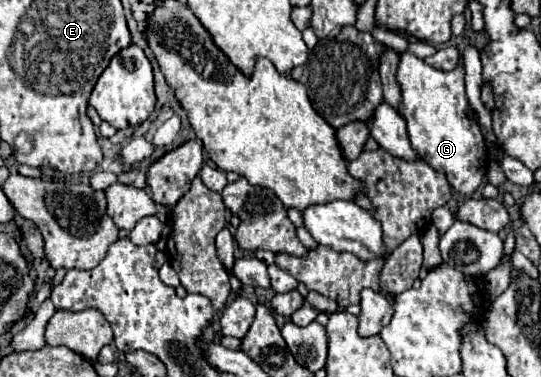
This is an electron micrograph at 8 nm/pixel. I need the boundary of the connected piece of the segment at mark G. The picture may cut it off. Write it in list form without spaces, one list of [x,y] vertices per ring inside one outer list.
[[[406,50],[400,54],[396,82],[402,94],[400,114],[408,124],[408,138],[414,152],[434,170],[444,172],[458,194],[472,196],[488,172],[488,156],[476,114],[464,92],[462,66],[458,64],[454,70],[442,72]]]

